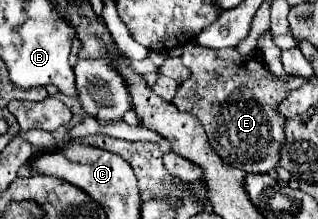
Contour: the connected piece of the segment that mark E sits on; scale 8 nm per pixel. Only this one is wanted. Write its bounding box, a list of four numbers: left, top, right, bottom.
[173,42,287,174]

